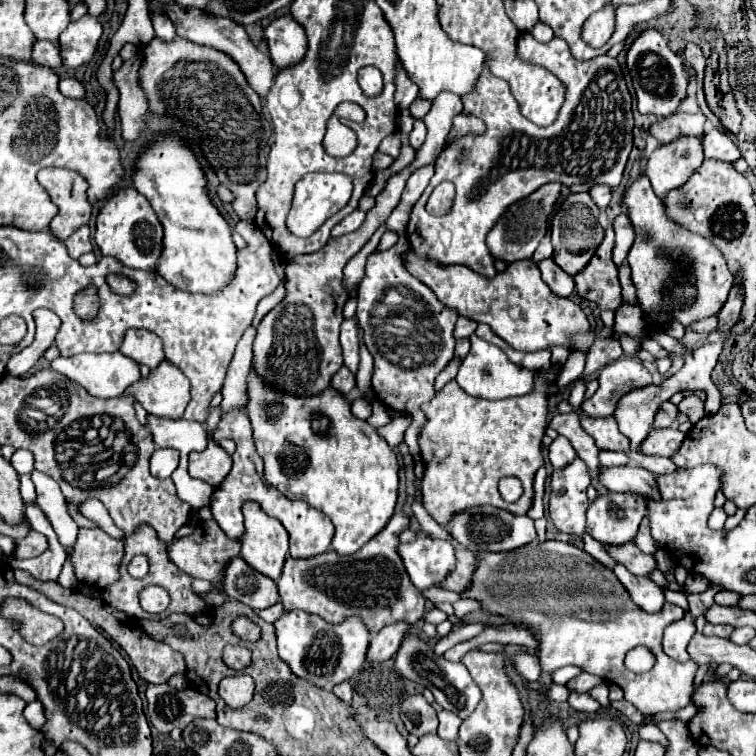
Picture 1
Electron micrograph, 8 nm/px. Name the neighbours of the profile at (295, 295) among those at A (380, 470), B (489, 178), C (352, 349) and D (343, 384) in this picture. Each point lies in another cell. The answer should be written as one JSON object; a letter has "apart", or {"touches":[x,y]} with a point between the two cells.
{"A":{"touches":[284,392]},"B":{"touches":[439,153]},"C":{"touches":[340,344]},"D":{"touches":[333,375]}}

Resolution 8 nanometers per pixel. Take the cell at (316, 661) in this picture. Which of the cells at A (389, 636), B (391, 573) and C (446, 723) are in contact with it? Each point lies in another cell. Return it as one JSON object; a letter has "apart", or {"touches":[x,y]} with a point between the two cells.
{"A":{"touches":[366,648]},"B":{"touches":[333,623]},"C":"apart"}

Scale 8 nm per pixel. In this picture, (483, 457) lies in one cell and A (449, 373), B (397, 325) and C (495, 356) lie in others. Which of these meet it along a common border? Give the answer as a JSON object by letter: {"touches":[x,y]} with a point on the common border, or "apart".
{"A":{"touches":[444,384]},"B":{"touches":[424,424]},"C":{"touches":[495,399]}}

